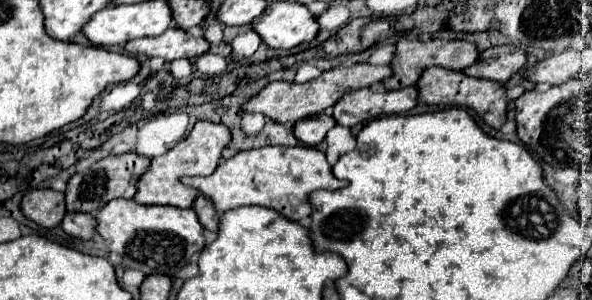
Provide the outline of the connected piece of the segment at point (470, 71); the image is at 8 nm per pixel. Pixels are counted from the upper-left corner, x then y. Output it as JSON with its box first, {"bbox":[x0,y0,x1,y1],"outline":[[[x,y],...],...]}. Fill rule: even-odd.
{"bbox":[464,45,526,83],"outline":[[[500,45],[480,53],[478,63],[466,67],[464,73],[472,77],[482,77],[498,83],[510,81],[512,75],[526,67],[526,51],[516,45]]]}

